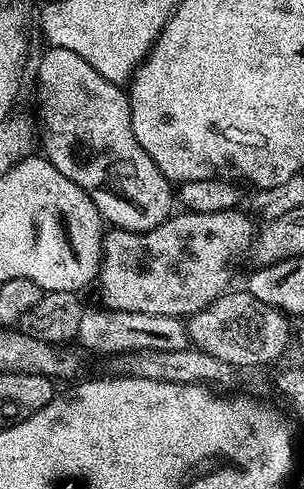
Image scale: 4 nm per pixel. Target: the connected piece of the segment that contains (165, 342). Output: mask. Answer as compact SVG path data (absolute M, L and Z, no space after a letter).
M86 310L80 320L76 337L77 343L87 353L96 352L100 356L118 356L121 352L172 352L191 347L190 331L186 329L186 320L176 316L160 314L136 314L128 310Z

